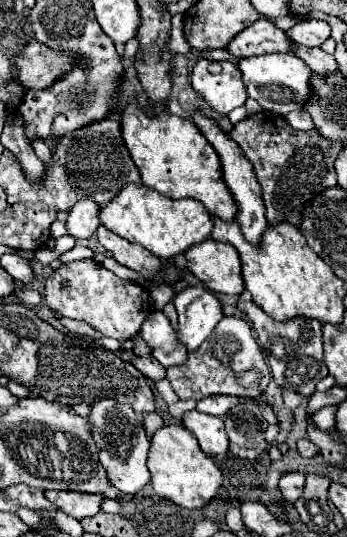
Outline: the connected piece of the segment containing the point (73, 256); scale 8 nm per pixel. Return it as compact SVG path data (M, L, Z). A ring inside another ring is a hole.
M76 244L74 246L74 248L71 249L71 251L68 251L68 252L62 254L59 257L59 260L63 264L67 264L69 262L72 262L75 260L82 260L85 258L93 259L94 258L93 251L91 249L89 249L88 247Z

